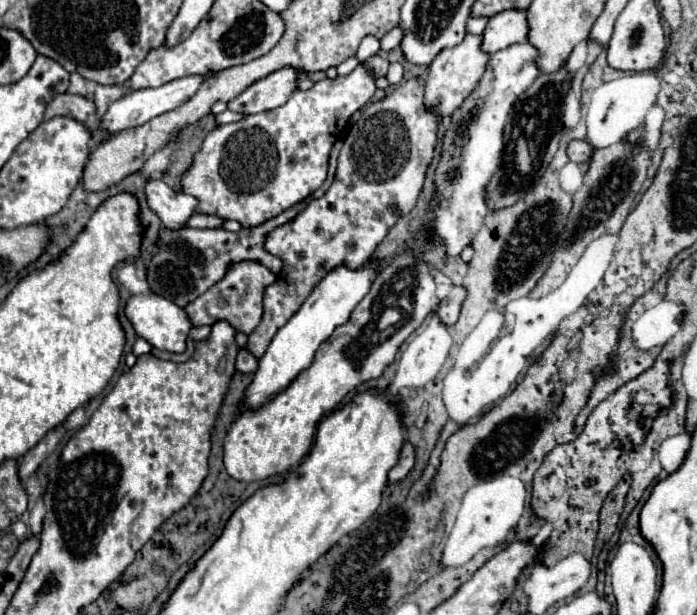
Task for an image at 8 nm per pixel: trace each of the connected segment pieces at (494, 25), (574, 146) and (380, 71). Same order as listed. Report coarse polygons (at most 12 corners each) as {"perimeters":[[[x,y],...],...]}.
{"perimeters":[[[526,11],[488,19],[480,49],[488,55],[528,41]],[[570,141],[570,161],[584,163],[592,157],[586,141]],[[384,53],[368,57],[364,65],[374,79],[384,77],[388,59]]]}

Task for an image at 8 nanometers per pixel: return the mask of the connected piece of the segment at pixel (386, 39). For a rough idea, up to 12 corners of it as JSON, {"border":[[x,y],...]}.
{"border":[[400,27],[380,39],[380,49],[390,51],[402,41]]}

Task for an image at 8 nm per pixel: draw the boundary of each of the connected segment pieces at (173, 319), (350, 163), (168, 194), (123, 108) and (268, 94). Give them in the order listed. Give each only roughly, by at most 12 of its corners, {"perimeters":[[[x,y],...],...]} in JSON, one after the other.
{"perimeters":[[[154,293],[132,295],[124,315],[160,351],[182,353],[192,323]],[[410,79],[362,109],[332,187],[266,249],[284,267],[246,349],[416,205],[438,117]],[[162,179],[144,187],[148,207],[164,227],[180,229],[194,213],[192,195]],[[206,77],[176,79],[158,89],[130,91],[102,115],[114,135],[174,111]],[[292,67],[252,83],[228,109],[244,115],[276,109],[304,75]]]}

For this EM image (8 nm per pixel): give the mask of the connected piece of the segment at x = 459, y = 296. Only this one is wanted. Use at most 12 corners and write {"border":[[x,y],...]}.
{"border":[[452,287],[436,315],[444,325],[458,321],[466,289]]}

